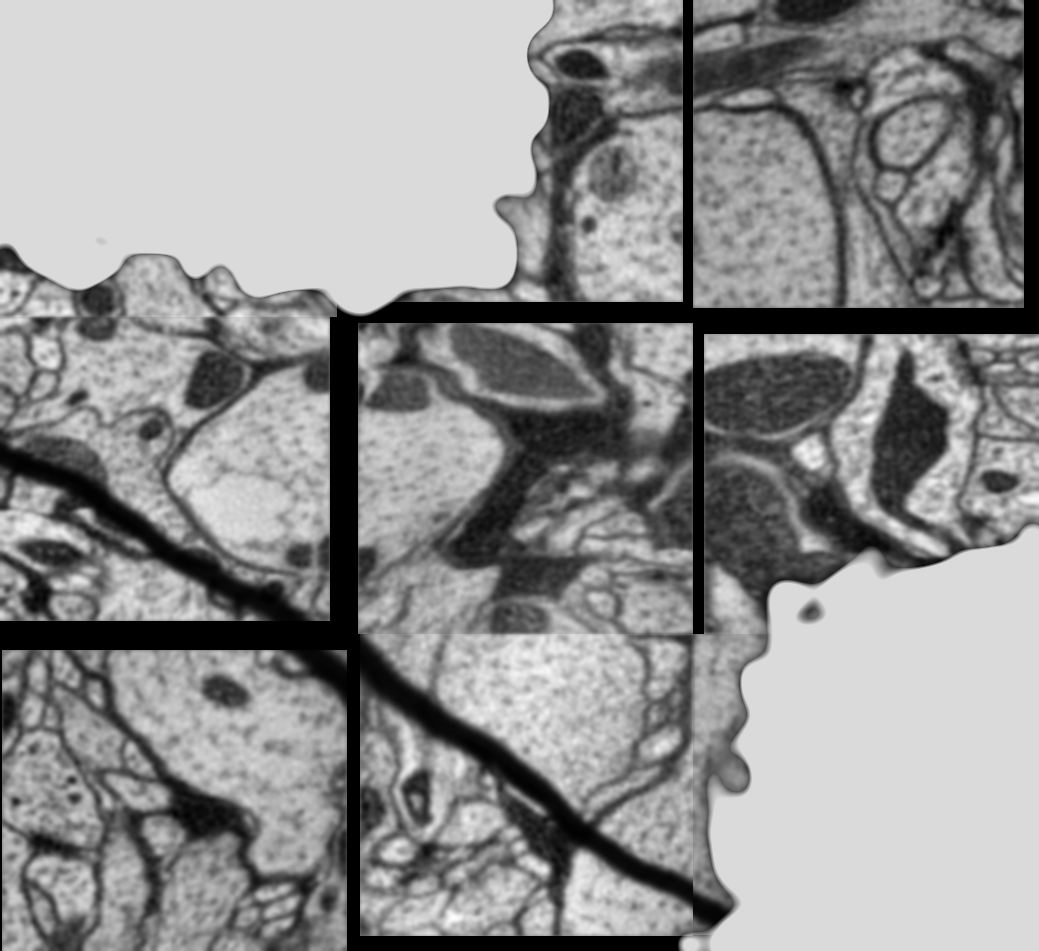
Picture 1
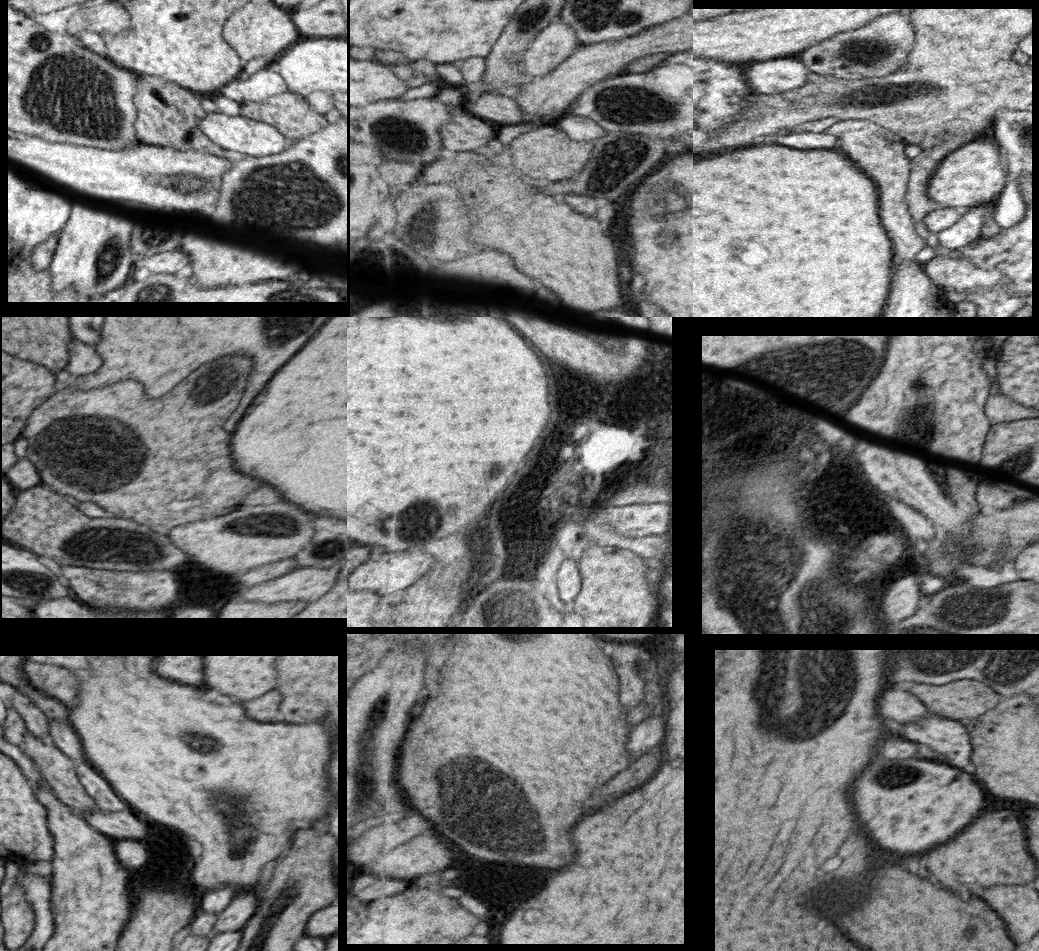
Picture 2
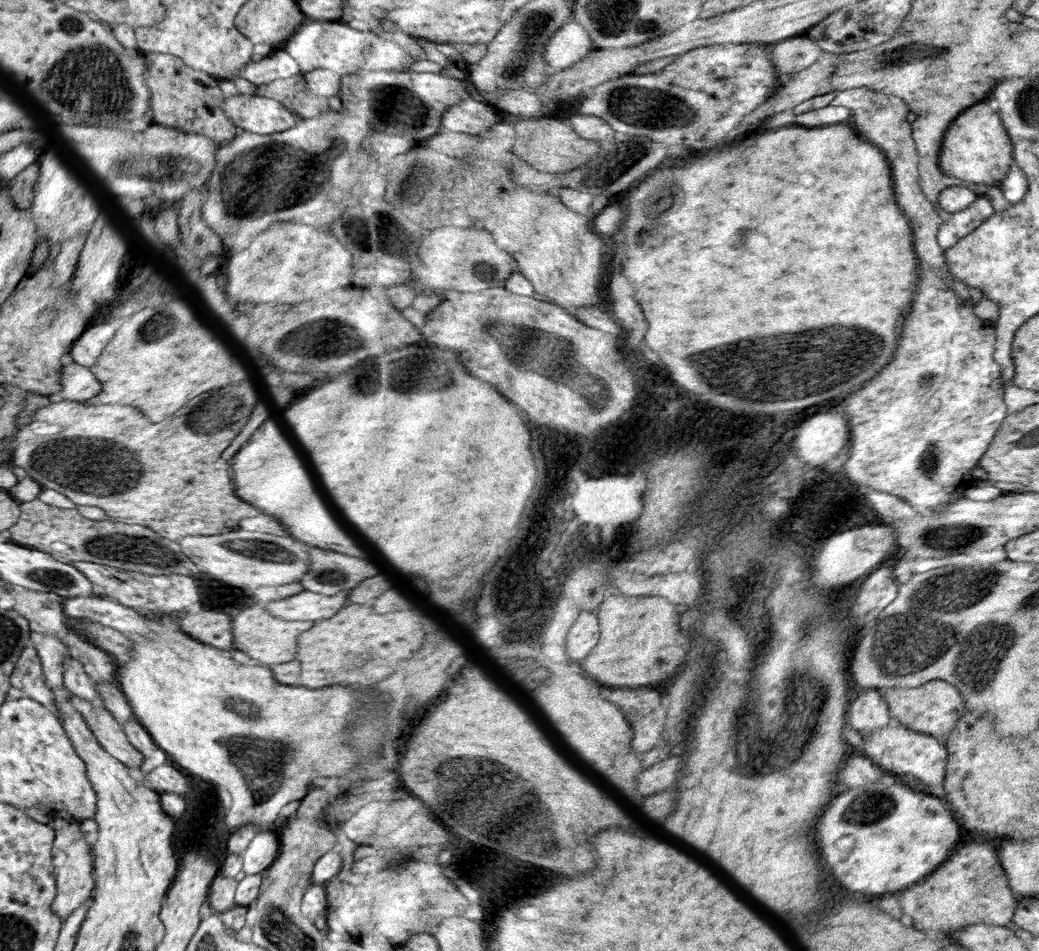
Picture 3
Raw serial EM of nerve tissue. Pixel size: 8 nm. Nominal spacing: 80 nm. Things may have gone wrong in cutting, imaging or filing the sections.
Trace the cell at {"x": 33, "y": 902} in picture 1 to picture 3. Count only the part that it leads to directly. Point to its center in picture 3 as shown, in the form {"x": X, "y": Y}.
{"x": 71, "y": 858}

